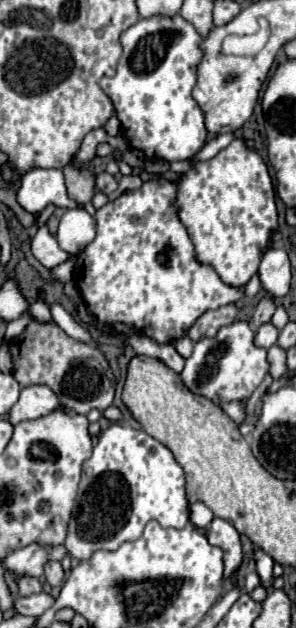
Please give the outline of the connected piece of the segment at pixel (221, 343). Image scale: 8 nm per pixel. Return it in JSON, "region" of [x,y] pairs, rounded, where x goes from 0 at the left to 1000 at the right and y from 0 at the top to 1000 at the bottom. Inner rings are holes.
{"region":[[[791,511],[757,518],[723,537],[682,537],[655,546],[655,559],[628,572],[622,591],[608,594],[622,613],[655,629],[723,639],[791,670],[818,670],[831,664],[831,642],[912,588],[899,556],[872,553],[858,537],[865,524],[845,518],[845,511]]]}

